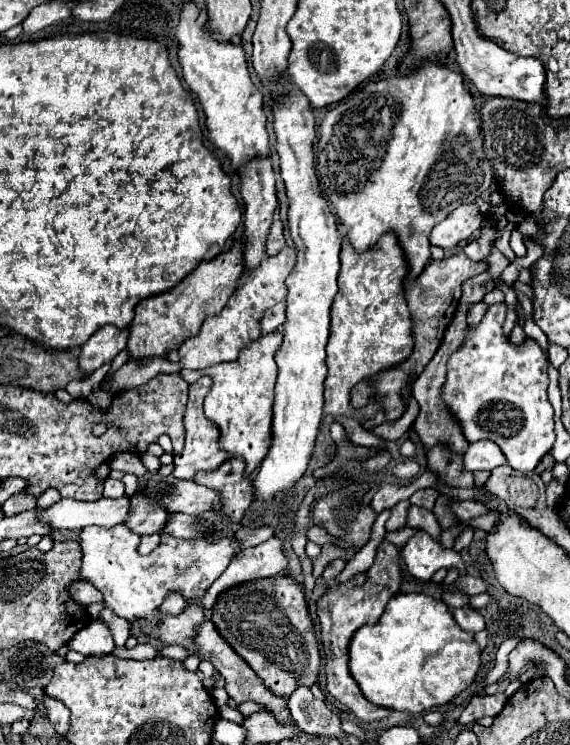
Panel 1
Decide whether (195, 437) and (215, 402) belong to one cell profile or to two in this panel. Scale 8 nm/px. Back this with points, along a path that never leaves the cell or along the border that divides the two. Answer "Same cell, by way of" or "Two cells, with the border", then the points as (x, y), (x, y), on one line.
Two cells, with the border (207, 376), (212, 378), (212, 386), (210, 392), (205, 396), (203, 410), (206, 417), (213, 421), (220, 430), (219, 444), (221, 449)

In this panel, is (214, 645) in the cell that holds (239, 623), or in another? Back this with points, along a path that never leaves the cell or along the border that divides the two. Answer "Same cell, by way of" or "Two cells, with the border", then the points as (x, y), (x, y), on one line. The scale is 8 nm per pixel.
Two cells, with the border (208, 619), (214, 622), (218, 633), (228, 642), (228, 645), (248, 663), (258, 677), (261, 677)

